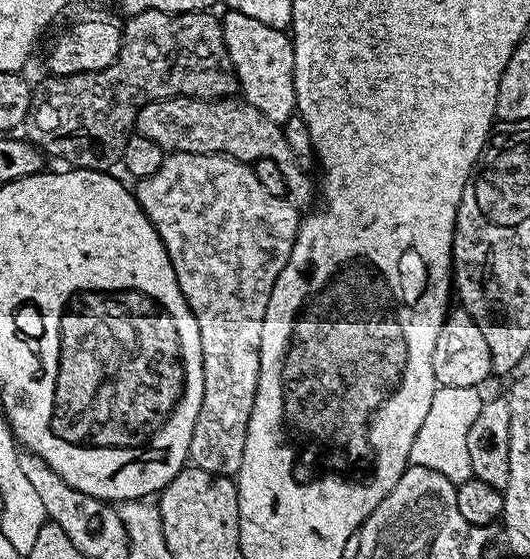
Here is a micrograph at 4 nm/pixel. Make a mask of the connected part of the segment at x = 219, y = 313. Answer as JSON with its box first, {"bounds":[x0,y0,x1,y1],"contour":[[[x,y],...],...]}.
{"bounds":[136,154,299,476],"contour":[[[167,154],[166,159],[160,165],[160,169],[156,169],[156,173],[152,173],[152,177],[137,180],[136,198],[142,207],[142,212],[146,214],[158,236],[162,238],[164,249],[172,261],[176,281],[180,285],[180,293],[184,293],[184,297],[196,317],[196,325],[200,329],[202,368],[204,369],[204,401],[200,405],[200,417],[196,417],[196,429],[192,429],[189,462],[208,473],[237,476],[240,461],[244,457],[244,437],[248,433],[248,417],[252,413],[258,374],[260,373],[260,329],[264,329],[264,313],[268,309],[268,301],[272,289],[276,285],[276,277],[280,277],[284,265],[290,259],[292,245],[298,236],[299,208],[293,207],[289,198],[268,193],[268,189],[264,189],[264,185],[260,185],[251,164],[242,163],[239,159],[232,159],[229,155]]]}

